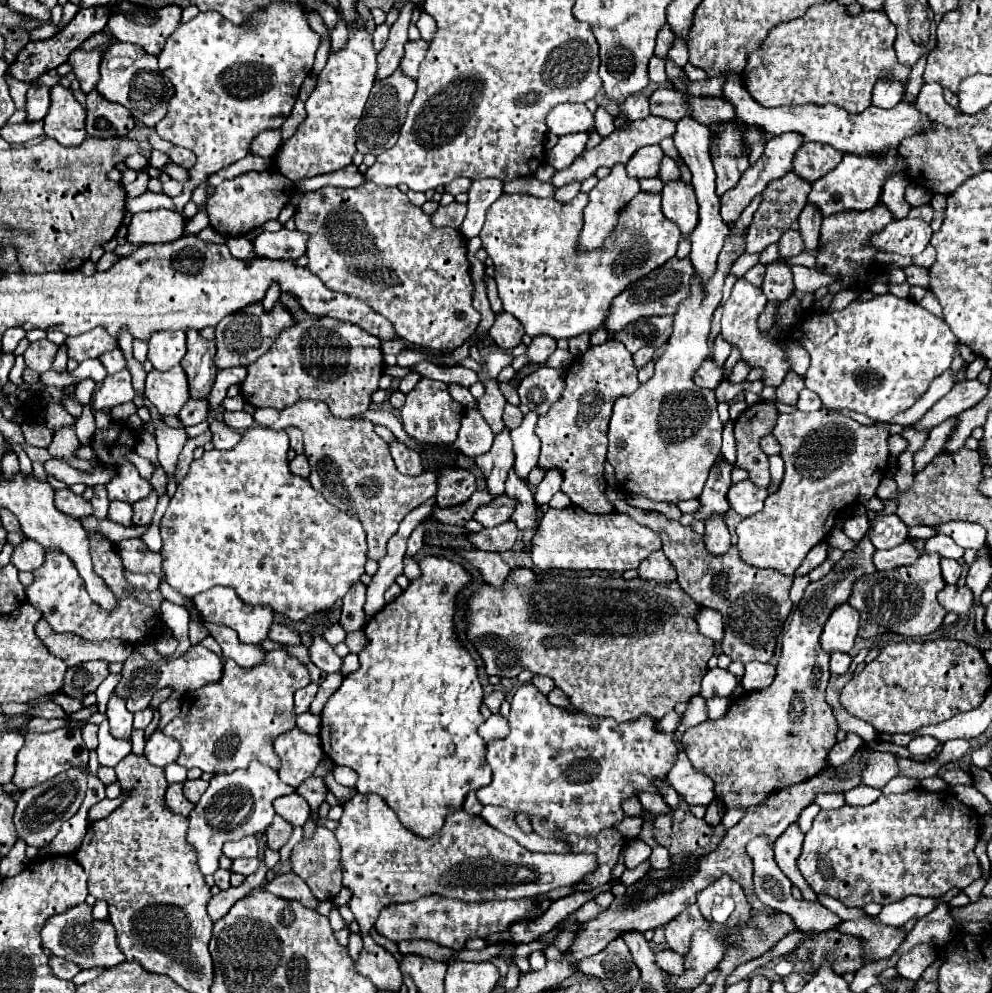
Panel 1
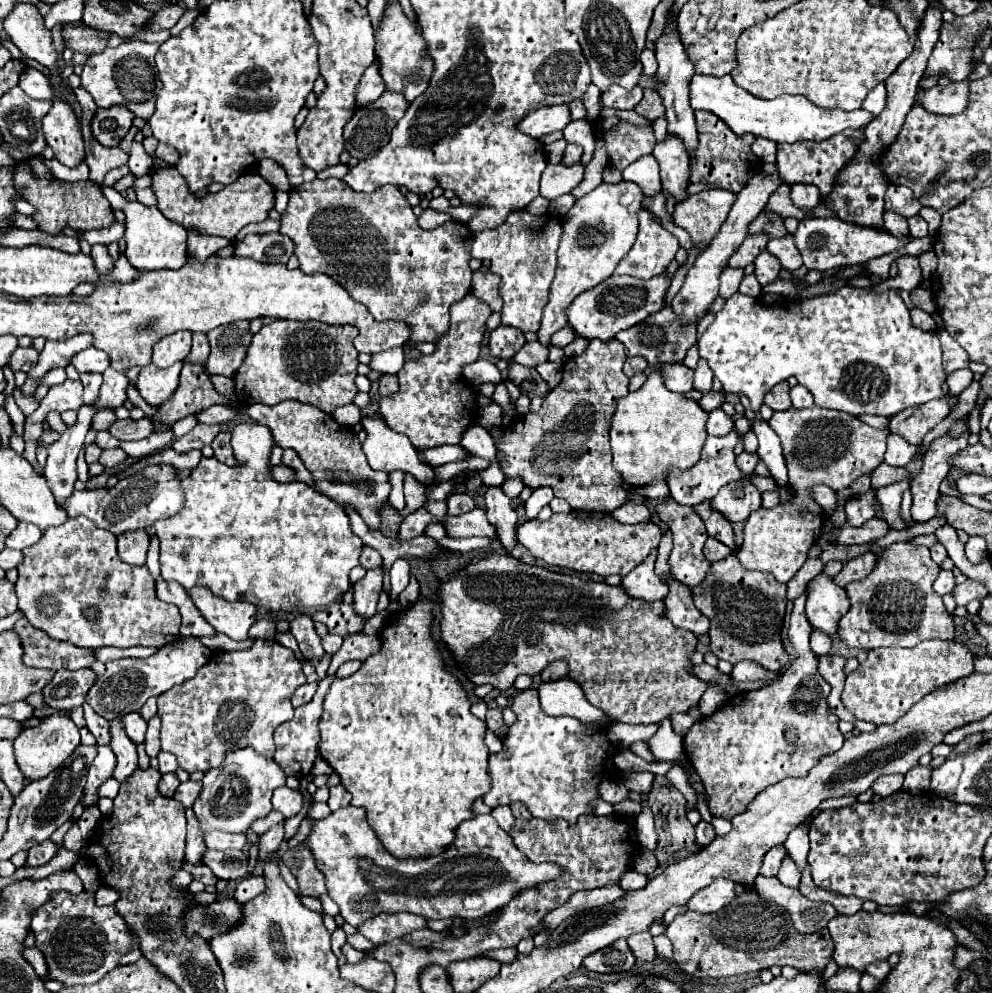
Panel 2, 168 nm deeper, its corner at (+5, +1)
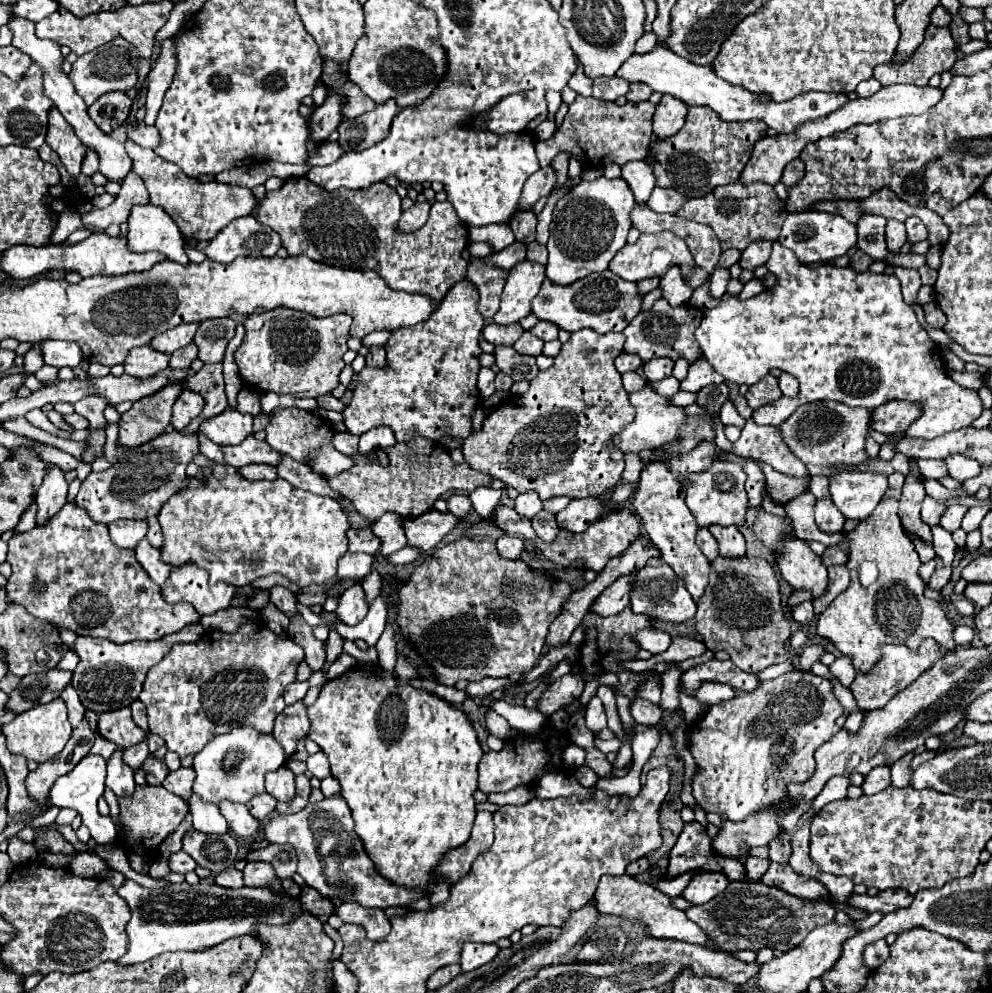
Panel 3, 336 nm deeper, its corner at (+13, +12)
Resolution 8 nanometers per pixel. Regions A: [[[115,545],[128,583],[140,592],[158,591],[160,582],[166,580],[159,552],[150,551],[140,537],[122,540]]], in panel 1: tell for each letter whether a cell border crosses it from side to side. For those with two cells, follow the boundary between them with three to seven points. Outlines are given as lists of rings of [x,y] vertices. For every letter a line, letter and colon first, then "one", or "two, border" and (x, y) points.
A: two, border (125, 569), (134, 573), (153, 572), (161, 580)

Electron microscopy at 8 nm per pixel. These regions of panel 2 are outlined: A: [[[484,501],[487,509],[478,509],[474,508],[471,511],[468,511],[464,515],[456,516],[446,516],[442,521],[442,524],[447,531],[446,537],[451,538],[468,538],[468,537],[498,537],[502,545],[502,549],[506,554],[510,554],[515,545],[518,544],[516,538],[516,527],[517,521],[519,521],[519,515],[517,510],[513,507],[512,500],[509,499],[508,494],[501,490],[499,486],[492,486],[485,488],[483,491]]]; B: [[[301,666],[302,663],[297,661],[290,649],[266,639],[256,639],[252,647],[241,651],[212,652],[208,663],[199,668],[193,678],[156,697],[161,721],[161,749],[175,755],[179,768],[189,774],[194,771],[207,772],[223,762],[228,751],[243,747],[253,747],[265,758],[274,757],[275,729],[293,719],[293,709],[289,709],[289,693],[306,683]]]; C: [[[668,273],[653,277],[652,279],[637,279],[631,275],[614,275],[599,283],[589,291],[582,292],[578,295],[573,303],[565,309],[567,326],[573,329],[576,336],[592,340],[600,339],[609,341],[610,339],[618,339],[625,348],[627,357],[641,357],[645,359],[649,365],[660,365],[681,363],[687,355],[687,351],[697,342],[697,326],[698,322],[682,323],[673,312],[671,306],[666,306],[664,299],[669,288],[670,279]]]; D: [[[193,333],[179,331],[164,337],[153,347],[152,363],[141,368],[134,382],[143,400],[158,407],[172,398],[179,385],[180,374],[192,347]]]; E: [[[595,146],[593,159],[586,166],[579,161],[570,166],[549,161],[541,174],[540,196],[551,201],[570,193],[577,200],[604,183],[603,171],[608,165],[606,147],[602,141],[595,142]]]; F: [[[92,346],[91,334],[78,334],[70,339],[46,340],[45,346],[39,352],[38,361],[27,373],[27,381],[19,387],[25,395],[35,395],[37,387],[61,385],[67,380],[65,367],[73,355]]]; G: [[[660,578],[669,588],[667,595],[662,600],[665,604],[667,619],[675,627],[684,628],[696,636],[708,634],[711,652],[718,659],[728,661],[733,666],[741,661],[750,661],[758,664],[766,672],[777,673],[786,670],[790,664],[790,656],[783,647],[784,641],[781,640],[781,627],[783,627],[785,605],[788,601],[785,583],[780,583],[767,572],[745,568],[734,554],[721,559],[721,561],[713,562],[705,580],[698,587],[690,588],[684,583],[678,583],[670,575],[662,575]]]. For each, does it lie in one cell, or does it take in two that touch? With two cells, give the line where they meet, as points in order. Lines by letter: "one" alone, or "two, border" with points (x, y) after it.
A: two, border (486, 510), (485, 517), (495, 527), (496, 535)
B: one
C: two, border (666, 306), (663, 306), (653, 314), (649, 314), (630, 327), (624, 328), (614, 338)
D: two, border (183, 362), (177, 361), (166, 367), (159, 367), (152, 363)
E: two, border (585, 166), (582, 179), (569, 192)
F: two, border (63, 368), (55, 367), (50, 370), (42, 378), (41, 384)
G: two, border (692, 588), (694, 606), (709, 621), (708, 633)

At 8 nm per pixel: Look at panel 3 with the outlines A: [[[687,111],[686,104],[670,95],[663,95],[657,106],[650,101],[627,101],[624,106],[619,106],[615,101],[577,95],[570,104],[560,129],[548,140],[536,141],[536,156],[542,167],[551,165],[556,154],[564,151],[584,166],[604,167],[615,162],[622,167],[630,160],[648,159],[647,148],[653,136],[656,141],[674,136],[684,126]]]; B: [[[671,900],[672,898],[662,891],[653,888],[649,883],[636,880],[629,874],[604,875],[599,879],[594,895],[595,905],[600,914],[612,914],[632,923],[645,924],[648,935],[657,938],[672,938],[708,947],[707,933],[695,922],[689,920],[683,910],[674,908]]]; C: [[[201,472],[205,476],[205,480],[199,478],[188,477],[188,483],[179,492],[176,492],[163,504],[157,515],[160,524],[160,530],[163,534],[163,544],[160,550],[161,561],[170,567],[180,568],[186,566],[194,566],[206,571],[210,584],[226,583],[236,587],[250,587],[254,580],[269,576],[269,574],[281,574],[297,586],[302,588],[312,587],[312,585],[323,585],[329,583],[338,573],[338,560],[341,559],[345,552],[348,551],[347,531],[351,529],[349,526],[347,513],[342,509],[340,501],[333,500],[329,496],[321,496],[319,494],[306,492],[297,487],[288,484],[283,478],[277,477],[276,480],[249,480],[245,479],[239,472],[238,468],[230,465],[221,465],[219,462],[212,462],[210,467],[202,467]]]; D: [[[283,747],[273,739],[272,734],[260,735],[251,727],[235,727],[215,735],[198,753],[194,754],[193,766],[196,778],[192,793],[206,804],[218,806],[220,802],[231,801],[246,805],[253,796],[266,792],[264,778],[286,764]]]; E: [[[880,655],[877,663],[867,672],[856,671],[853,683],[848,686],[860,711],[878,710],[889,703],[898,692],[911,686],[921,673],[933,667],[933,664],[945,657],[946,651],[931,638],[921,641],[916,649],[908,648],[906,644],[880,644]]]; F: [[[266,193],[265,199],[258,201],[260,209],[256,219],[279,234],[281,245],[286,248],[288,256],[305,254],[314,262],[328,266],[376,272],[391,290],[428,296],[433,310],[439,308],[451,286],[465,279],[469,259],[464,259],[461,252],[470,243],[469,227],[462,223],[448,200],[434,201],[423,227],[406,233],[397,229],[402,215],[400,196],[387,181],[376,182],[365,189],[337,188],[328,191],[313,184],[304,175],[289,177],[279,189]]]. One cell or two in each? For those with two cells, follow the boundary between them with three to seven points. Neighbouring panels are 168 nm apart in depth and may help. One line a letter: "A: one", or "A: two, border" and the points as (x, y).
A: two, border (656, 106), (651, 119), (651, 131), (654, 135)
B: one
C: one
D: one
E: one
F: one

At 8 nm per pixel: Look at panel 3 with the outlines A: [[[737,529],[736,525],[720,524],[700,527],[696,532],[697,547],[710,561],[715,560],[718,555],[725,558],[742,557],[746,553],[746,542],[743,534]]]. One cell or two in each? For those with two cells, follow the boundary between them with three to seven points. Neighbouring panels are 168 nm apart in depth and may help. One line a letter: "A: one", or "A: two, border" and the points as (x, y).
A: two, border (708, 527), (708, 531), (717, 542), (719, 554)

